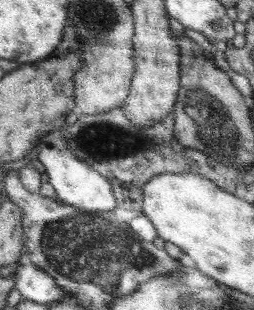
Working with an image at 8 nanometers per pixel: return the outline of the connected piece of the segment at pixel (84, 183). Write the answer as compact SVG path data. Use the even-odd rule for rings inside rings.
M59 133L45 134L39 140L34 157L45 166L47 176L49 176L49 184L55 188L60 202L70 204L83 212L109 214L118 207L118 201L110 181L83 159L75 158L73 152L67 148L67 142L61 138Z

